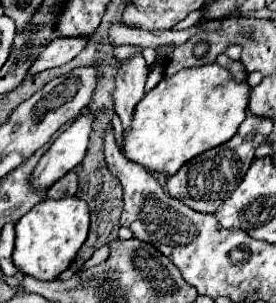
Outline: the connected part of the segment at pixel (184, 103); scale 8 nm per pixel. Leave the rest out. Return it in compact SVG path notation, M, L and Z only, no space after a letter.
M216 62L194 66L194 68L184 68L184 70L176 72L174 76L162 78L158 82L158 86L154 90L150 90L136 106L130 132L124 134L124 156L132 162L148 166L150 172L158 170L166 176L174 174L184 162L192 160L194 156L198 156L210 148L216 148L216 146L228 142L236 134L238 126L246 118L250 90L252 88L248 86L248 80L236 82L232 78L230 70L218 66Z

